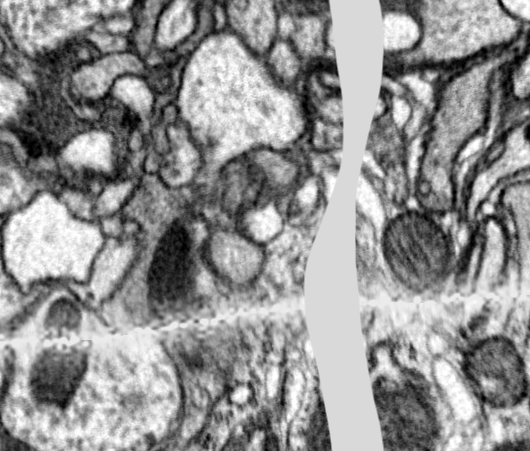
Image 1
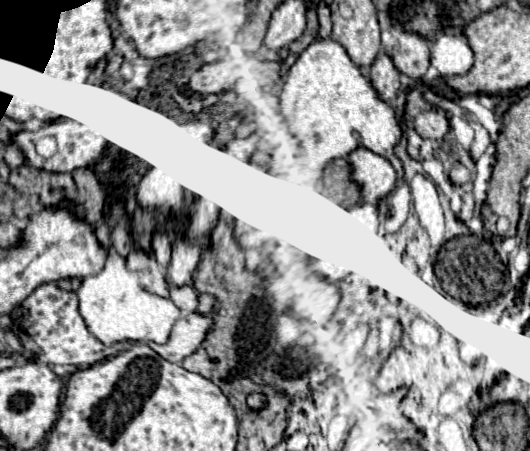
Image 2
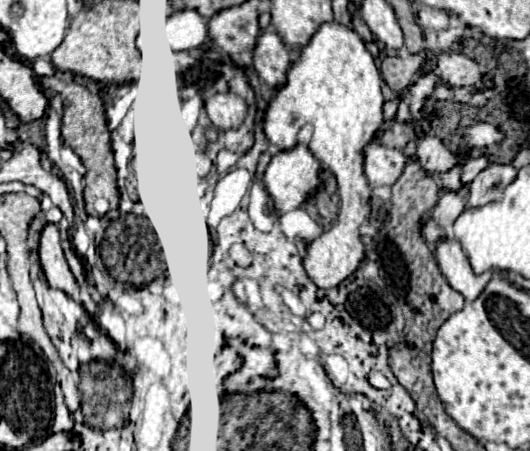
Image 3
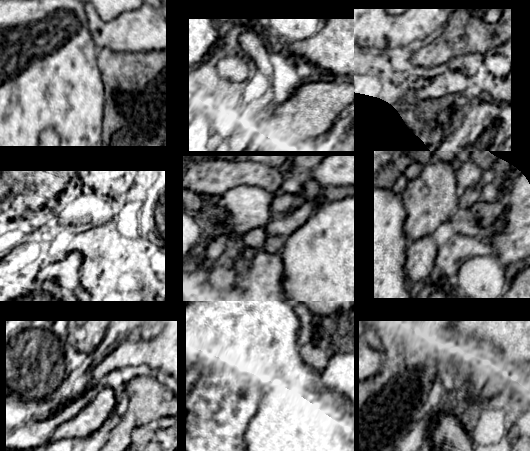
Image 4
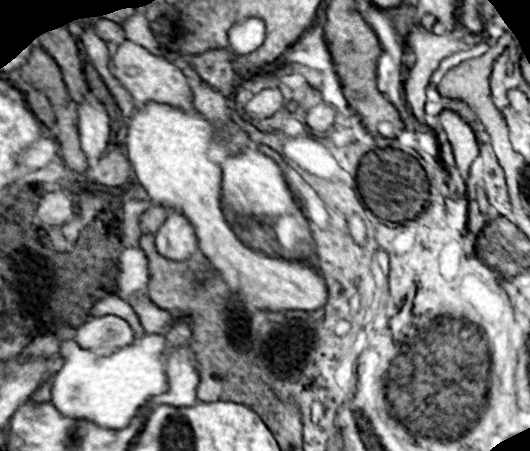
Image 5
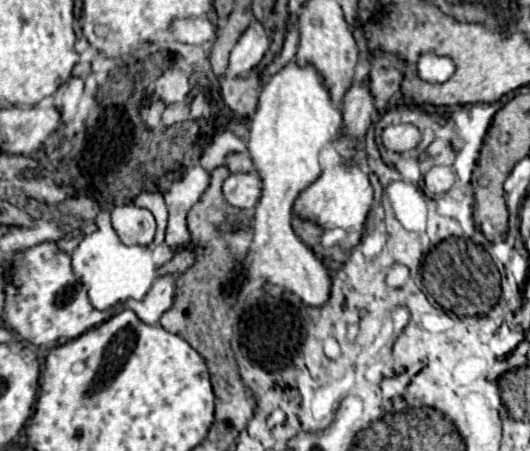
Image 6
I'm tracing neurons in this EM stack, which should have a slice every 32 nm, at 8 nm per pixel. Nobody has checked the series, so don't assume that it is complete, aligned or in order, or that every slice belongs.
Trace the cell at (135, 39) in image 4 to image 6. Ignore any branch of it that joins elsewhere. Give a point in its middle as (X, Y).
(158, 299)

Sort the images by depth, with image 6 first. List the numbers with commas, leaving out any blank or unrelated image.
6, 5, 3, 2, 1, 4

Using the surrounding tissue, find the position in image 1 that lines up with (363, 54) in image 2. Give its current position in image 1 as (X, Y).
(260, 44)

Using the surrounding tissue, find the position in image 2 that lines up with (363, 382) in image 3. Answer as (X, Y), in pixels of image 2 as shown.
(312, 442)

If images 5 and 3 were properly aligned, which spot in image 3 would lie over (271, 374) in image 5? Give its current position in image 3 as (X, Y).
(396, 322)

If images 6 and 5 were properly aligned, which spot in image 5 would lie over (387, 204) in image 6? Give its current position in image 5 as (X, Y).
(294, 164)

